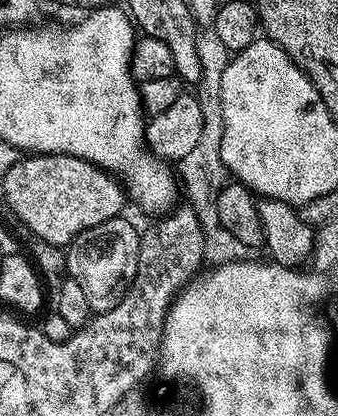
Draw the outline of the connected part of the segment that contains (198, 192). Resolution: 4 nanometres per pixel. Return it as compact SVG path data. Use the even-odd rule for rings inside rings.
M197 23L196 33L197 47L200 49L202 75L195 89L195 96L201 108L202 135L196 148L188 156L178 160L177 175L185 195L186 202L198 215L201 224L202 236L205 239L204 260L212 266L219 266L227 263L242 263L257 261L262 258L262 250L257 247L247 246L241 243L229 229L221 225L217 214L217 194L220 193L224 185L229 181L229 172L224 165L220 155L220 141L224 135L224 113L221 109L221 76L225 65L230 59L230 52L221 44L221 39L213 23Z

